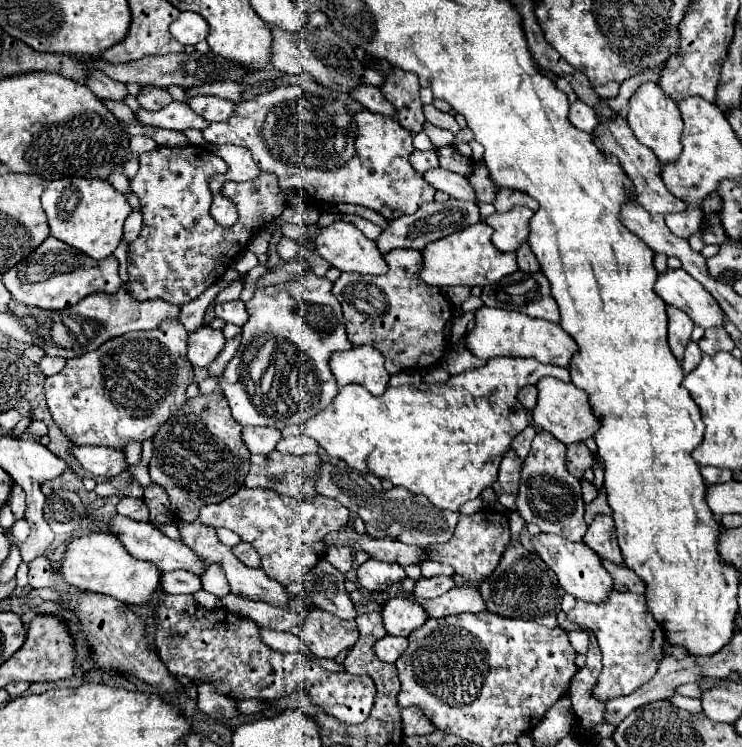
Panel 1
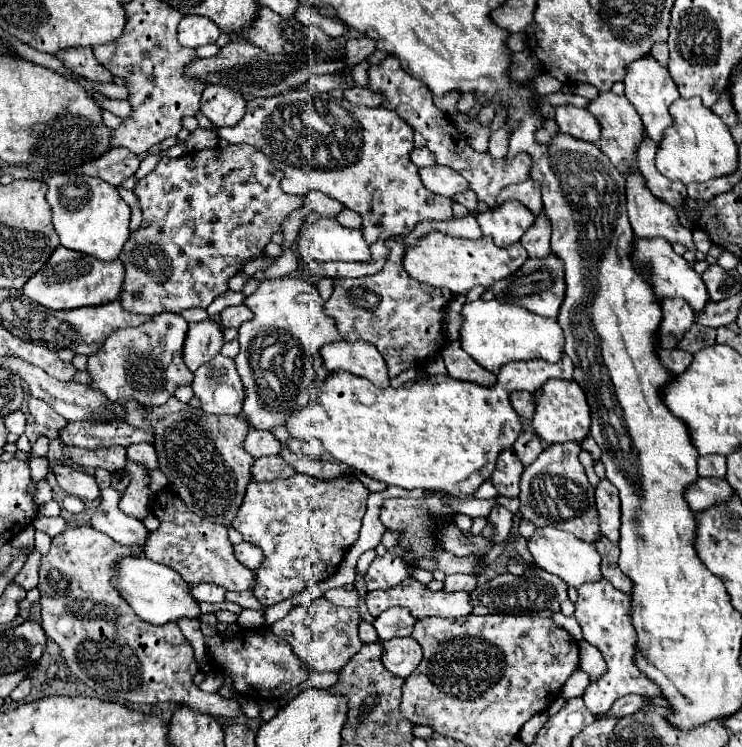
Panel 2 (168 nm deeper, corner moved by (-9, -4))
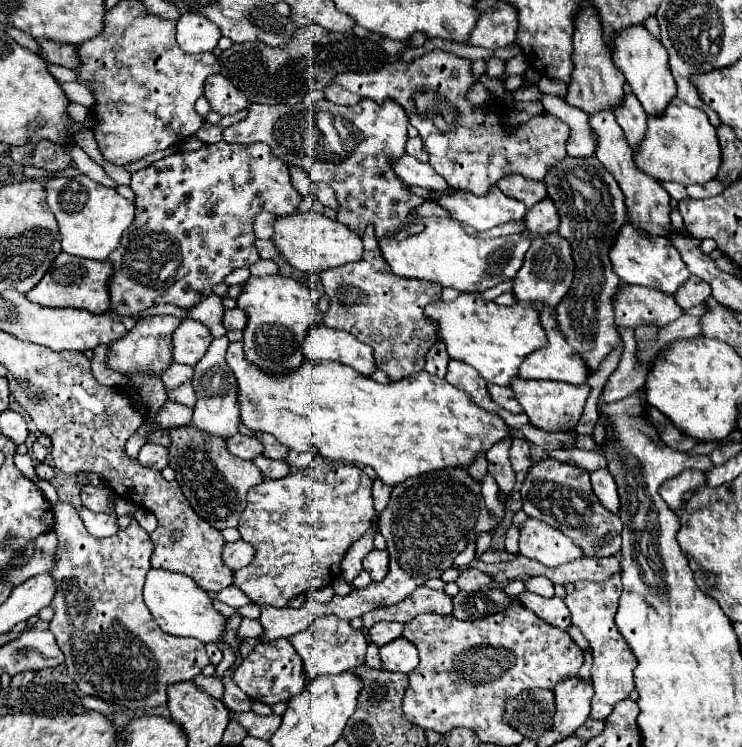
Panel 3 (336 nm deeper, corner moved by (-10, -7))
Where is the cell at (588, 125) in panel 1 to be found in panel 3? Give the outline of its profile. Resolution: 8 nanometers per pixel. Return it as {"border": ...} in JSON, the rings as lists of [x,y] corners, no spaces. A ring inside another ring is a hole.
{"border":[[[548,94],[542,98],[542,104],[548,114],[556,116],[558,120],[562,120],[570,126],[570,138],[566,142],[568,156],[574,156],[574,158],[592,156],[596,150],[598,136],[594,134],[594,130],[590,130],[588,114],[578,110],[576,106],[570,106],[566,100],[548,96]]]}

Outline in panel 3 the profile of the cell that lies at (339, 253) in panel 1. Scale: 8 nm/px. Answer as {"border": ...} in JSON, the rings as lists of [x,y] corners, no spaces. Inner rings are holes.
{"border":[[[314,210],[300,214],[294,212],[284,218],[276,218],[274,222],[274,244],[280,250],[280,254],[298,270],[306,273],[319,274],[334,268],[334,266],[344,266],[348,262],[358,262],[362,258],[362,240],[358,234],[350,232],[348,226],[342,226],[342,222],[336,222],[324,214],[318,214]]]}

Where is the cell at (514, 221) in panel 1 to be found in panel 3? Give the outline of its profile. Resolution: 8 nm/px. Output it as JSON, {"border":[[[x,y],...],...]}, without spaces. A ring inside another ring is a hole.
{"border":[[[492,186],[486,196],[474,196],[464,190],[458,190],[452,196],[446,196],[442,192],[436,194],[436,202],[446,208],[454,220],[464,222],[478,232],[506,222],[522,222],[526,214],[526,206],[514,198],[504,196],[498,186]]]}

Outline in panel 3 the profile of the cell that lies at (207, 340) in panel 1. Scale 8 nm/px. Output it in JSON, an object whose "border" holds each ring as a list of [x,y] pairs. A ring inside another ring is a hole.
{"border":[[[192,318],[182,320],[182,324],[174,330],[174,362],[194,366],[208,350],[214,336],[210,330]]]}

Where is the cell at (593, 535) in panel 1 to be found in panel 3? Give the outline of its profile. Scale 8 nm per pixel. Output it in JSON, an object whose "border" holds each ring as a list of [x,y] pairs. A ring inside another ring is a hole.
{"border":[[[602,468],[602,470],[592,472],[590,478],[592,478],[594,494],[598,496],[598,500],[602,502],[602,506],[604,506],[606,510],[610,510],[612,514],[616,514],[620,500],[618,500],[618,492],[616,492],[616,482],[614,482],[614,478],[610,476],[610,472],[608,472],[606,468]]]}

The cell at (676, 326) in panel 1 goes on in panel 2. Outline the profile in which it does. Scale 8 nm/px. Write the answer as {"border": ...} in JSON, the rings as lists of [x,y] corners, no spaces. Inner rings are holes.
{"border":[[[659,299],[663,319],[657,331],[657,343],[661,347],[675,349],[677,341],[683,333],[693,325],[693,309],[685,303],[685,299]]]}

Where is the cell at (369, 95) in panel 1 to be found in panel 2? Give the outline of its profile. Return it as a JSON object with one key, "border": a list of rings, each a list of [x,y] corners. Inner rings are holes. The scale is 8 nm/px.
{"border":[[[363,87],[347,89],[343,93],[343,97],[345,97],[345,101],[349,101],[353,105],[369,105],[369,107],[379,107],[381,105],[381,95],[377,95],[375,91],[363,89]]]}

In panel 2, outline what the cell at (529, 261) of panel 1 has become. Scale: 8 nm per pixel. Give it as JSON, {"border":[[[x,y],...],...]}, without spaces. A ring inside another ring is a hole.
{"border":[[[539,213],[535,217],[535,223],[521,237],[521,243],[527,249],[529,257],[545,257],[551,251],[549,241],[551,241],[551,225],[549,225],[549,219],[547,219],[545,213]]]}

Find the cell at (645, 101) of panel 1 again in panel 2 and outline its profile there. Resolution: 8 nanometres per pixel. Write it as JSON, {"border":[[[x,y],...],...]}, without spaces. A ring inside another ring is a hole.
{"border":[[[645,55],[627,65],[623,85],[625,85],[625,97],[637,109],[645,131],[649,131],[649,137],[655,143],[659,143],[665,127],[669,127],[669,123],[673,123],[673,117],[669,115],[669,105],[679,97],[679,91],[671,79],[667,67],[659,65],[651,55]]]}

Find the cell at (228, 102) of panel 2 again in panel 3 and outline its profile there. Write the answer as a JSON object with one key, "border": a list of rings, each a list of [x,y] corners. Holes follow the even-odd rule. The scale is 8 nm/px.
{"border":[[[222,74],[210,76],[206,80],[204,96],[208,98],[212,110],[220,116],[234,116],[240,110],[248,108],[248,98],[232,82],[228,82]]]}

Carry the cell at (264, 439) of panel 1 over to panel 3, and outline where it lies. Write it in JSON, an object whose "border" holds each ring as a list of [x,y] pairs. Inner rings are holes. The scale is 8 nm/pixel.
{"border":[[[234,434],[232,438],[228,438],[228,450],[242,460],[254,460],[262,454],[262,444],[254,436]]]}

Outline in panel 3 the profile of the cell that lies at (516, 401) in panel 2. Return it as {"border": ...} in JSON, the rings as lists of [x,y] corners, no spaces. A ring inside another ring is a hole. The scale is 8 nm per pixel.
{"border":[[[488,384],[488,392],[490,392],[492,400],[494,400],[498,406],[510,410],[512,414],[520,414],[520,412],[522,412],[522,406],[516,402],[514,390],[512,390],[510,386],[506,388],[506,386],[494,386],[494,384]]]}

